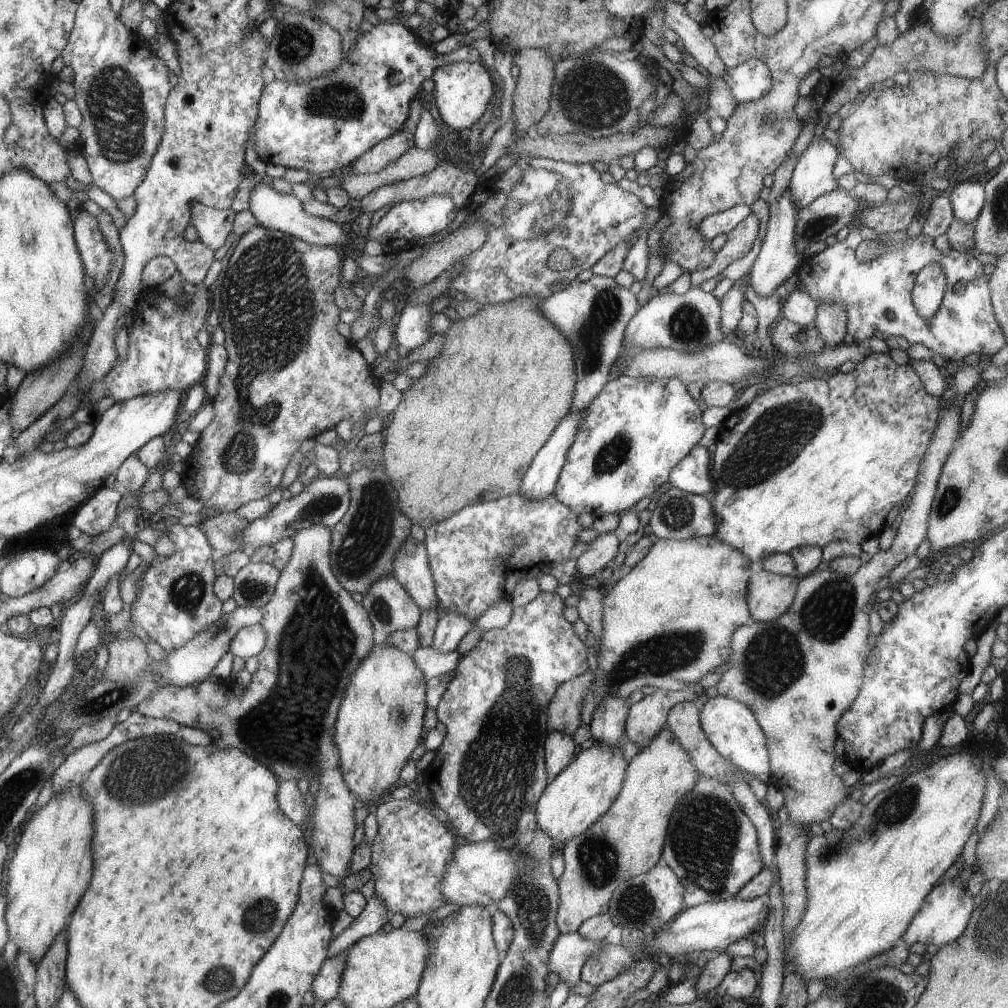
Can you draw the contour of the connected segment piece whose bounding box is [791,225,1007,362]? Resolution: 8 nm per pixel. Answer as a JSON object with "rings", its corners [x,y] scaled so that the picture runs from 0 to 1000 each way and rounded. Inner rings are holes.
{"rings":[[[847,223],[837,238],[821,243],[815,250],[801,255],[785,282],[787,286],[808,295],[812,302],[836,302],[840,310],[840,329],[854,341],[864,333],[874,336],[877,333],[897,333],[904,341],[917,341],[928,351],[934,351],[944,359],[955,357],[960,351],[987,354],[999,341],[986,312],[981,274],[976,272],[975,262],[968,256],[959,255],[957,251],[946,247],[938,250],[930,247],[926,238],[917,231],[907,235],[902,235],[900,228],[873,232],[866,226]],[[856,238],[875,239],[882,244],[882,249],[862,261],[855,261],[849,256],[848,248]],[[923,261],[933,262],[938,270],[939,283],[933,306],[927,313],[918,316],[911,312],[903,292],[912,268]]]}

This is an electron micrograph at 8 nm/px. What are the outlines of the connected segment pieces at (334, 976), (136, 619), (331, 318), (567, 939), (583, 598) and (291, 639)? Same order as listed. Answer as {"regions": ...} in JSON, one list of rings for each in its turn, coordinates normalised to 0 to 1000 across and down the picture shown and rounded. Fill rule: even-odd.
{"regions":[[[[345,941],[341,942],[339,946],[333,946],[333,948],[329,948],[329,950],[325,950],[322,953],[317,966],[311,973],[311,977],[308,980],[312,992],[319,993],[323,996],[333,989],[337,981],[339,964],[343,960],[343,946],[345,946]]],[[[180,520],[170,522],[167,524],[167,528],[164,530],[174,541],[174,547],[167,553],[160,553],[156,551],[149,562],[147,562],[147,563],[144,565],[142,570],[143,572],[141,573],[135,587],[135,595],[133,595],[129,601],[129,611],[133,621],[139,621],[139,623],[141,623],[145,629],[147,629],[148,633],[155,637],[157,641],[160,641],[165,647],[171,647],[171,645],[175,645],[175,643],[180,643],[183,641],[183,639],[188,638],[188,635],[191,635],[194,633],[194,631],[197,631],[200,627],[203,627],[204,623],[207,623],[212,618],[215,618],[215,616],[220,612],[220,597],[218,597],[218,593],[215,592],[214,584],[212,583],[214,579],[212,556],[210,556],[210,544],[208,544],[209,541],[207,540],[207,534],[204,533],[204,530],[200,528],[198,524],[195,524],[195,522],[182,522]]],[[[256,222],[248,230],[235,236],[235,239],[231,241],[233,242],[233,246],[230,248],[228,258],[226,258],[226,268],[224,268],[220,280],[217,318],[217,323],[222,327],[223,331],[226,359],[222,366],[222,371],[218,374],[217,390],[210,398],[213,406],[212,416],[199,429],[191,447],[183,455],[184,463],[180,469],[180,480],[186,485],[188,493],[189,495],[204,496],[204,501],[200,506],[200,516],[220,509],[231,509],[235,504],[242,502],[248,497],[265,494],[270,486],[274,486],[274,482],[278,480],[280,470],[282,470],[288,454],[294,450],[294,446],[298,444],[298,440],[302,438],[302,435],[312,435],[317,429],[321,429],[321,427],[333,425],[341,415],[348,415],[349,429],[353,430],[358,425],[362,425],[363,420],[369,415],[363,409],[371,407],[378,400],[378,393],[375,393],[373,377],[369,375],[369,381],[367,381],[367,363],[361,359],[361,355],[353,347],[353,343],[347,341],[345,336],[341,337],[335,331],[335,327],[333,327],[333,321],[337,319],[336,312],[338,306],[335,306],[335,303],[332,301],[330,290],[337,283],[337,264],[339,264],[339,256],[337,256],[333,245],[331,243],[309,243],[304,239],[298,238],[296,235],[281,231],[280,229],[265,227]],[[206,504],[212,504],[213,506],[207,512],[205,511]]],[[[573,925],[556,927],[544,946],[544,962],[554,966],[556,974],[563,975],[566,982],[576,974],[578,959],[585,946],[593,942],[593,934],[578,931]]],[[[583,582],[578,583],[576,585],[575,589],[575,597],[571,603],[573,604],[573,607],[575,608],[575,614],[577,614],[577,617],[581,619],[583,622],[583,627],[589,631],[589,633],[593,636],[593,640],[591,642],[588,642],[588,649],[592,647],[592,643],[595,640],[595,635],[597,635],[597,597],[598,597],[598,591],[594,587],[592,583],[586,583]]],[[[310,520],[307,524],[290,532],[292,540],[286,561],[279,566],[270,593],[260,601],[258,621],[264,629],[264,640],[256,650],[256,665],[246,679],[236,679],[230,673],[215,678],[208,674],[183,683],[159,683],[135,700],[142,710],[168,713],[180,721],[198,723],[207,728],[215,728],[212,736],[216,742],[238,742],[247,750],[254,751],[260,758],[270,763],[282,774],[299,772],[309,775],[313,798],[310,802],[310,827],[308,841],[319,861],[329,869],[338,872],[347,869],[354,838],[351,827],[354,823],[352,802],[356,800],[354,791],[342,774],[338,764],[338,748],[333,740],[334,707],[342,693],[343,681],[355,659],[367,650],[371,643],[369,621],[365,605],[351,597],[347,587],[338,580],[329,563],[329,526],[319,520]]]]}

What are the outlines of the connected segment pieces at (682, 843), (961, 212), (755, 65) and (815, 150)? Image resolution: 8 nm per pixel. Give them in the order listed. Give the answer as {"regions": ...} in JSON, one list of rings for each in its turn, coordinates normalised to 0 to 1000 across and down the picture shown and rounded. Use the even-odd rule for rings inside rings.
{"regions":[[[[701,771],[693,773],[691,781],[677,790],[664,815],[656,856],[667,861],[675,871],[679,879],[679,897],[682,901],[700,895],[710,896],[729,892],[732,885],[744,876],[744,873],[759,864],[751,821],[735,802],[734,796],[727,790],[726,784],[716,775]]],[[[962,180],[946,185],[939,192],[945,206],[945,215],[957,221],[966,221],[976,206],[976,185]]],[[[752,59],[721,67],[717,79],[731,102],[751,100],[767,86],[766,69],[762,69],[762,64]]],[[[810,135],[805,145],[793,155],[782,188],[793,209],[832,185],[825,172],[829,157],[829,147],[819,137]]]]}

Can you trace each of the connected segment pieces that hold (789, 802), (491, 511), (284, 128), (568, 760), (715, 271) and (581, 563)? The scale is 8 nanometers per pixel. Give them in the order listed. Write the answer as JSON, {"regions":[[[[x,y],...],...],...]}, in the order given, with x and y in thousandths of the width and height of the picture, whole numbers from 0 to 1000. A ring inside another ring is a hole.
{"regions":[[[[962,362],[952,364],[944,373],[949,391],[940,397],[943,401],[938,409],[934,407],[930,424],[924,433],[924,438],[918,455],[914,458],[914,471],[911,472],[911,482],[907,487],[903,500],[900,500],[895,509],[895,518],[891,523],[887,540],[882,546],[874,546],[867,551],[847,571],[837,571],[824,564],[810,565],[803,571],[793,573],[794,581],[791,583],[791,592],[787,596],[786,602],[774,610],[770,615],[763,617],[747,616],[733,622],[728,627],[726,634],[727,648],[724,655],[720,655],[722,664],[716,669],[712,679],[710,679],[712,688],[732,694],[735,698],[742,699],[755,722],[759,726],[762,736],[763,756],[766,769],[765,779],[779,785],[779,801],[782,806],[782,814],[794,819],[803,820],[808,815],[813,817],[822,814],[826,810],[827,802],[841,791],[841,784],[827,768],[827,738],[831,734],[829,728],[829,716],[838,709],[846,698],[850,695],[851,685],[855,677],[855,663],[857,663],[857,653],[863,647],[861,639],[861,609],[859,609],[859,599],[865,595],[867,588],[872,586],[871,577],[883,567],[888,565],[898,555],[906,552],[913,540],[919,536],[921,528],[921,513],[924,507],[926,494],[930,485],[930,478],[941,448],[952,429],[952,411],[950,406],[945,404],[946,396],[958,392],[964,388],[968,380],[974,375],[970,366]]],[[[551,488],[534,498],[522,493],[521,489],[510,489],[491,497],[470,499],[449,509],[443,516],[425,522],[421,542],[437,604],[475,614],[492,597],[504,596],[516,577],[533,575],[538,569],[545,569],[553,560],[562,558],[577,525],[575,518],[571,518],[571,509],[558,500]]],[[[374,22],[367,31],[360,32],[338,66],[331,71],[305,82],[288,82],[274,77],[266,80],[260,91],[259,113],[252,127],[254,151],[265,164],[270,162],[319,175],[345,167],[350,159],[375,141],[400,129],[407,101],[413,97],[417,83],[430,75],[435,66],[452,61],[478,62],[476,51],[469,46],[460,46],[446,54],[433,56],[423,46],[419,46],[419,42],[415,42],[415,38],[405,32],[399,23]]],[[[547,725],[541,735],[541,762],[547,773],[557,769],[572,752],[574,740],[567,729]]],[[[744,211],[721,232],[722,237],[712,248],[708,260],[703,265],[686,271],[686,284],[693,285],[699,278],[711,276],[720,264],[738,256],[744,250],[752,228],[754,219],[748,211]]],[[[599,528],[583,540],[583,546],[572,555],[571,570],[593,571],[612,551],[615,537],[611,528]]]]}

